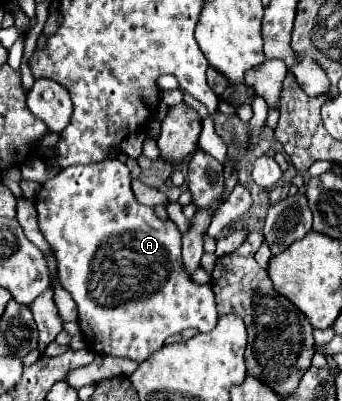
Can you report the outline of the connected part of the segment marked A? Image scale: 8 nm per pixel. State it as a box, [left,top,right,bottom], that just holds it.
[35,159,217,363]

